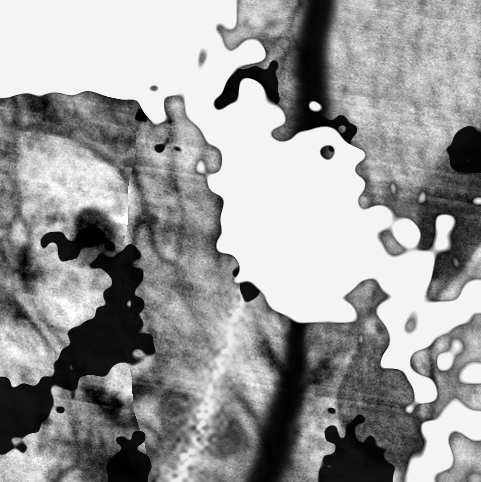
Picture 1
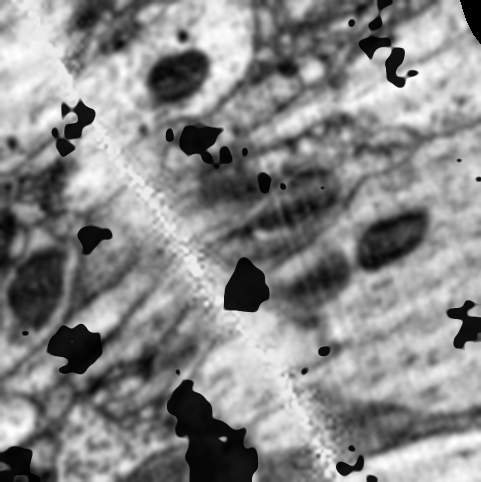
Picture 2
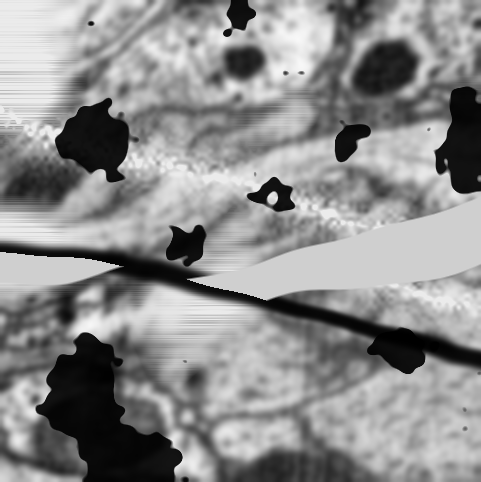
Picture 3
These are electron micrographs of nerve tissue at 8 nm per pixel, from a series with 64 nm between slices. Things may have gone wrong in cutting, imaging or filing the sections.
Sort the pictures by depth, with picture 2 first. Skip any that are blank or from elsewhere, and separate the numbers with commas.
2, 1, 3

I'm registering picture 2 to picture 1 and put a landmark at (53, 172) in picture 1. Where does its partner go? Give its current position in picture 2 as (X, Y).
(219, 10)

